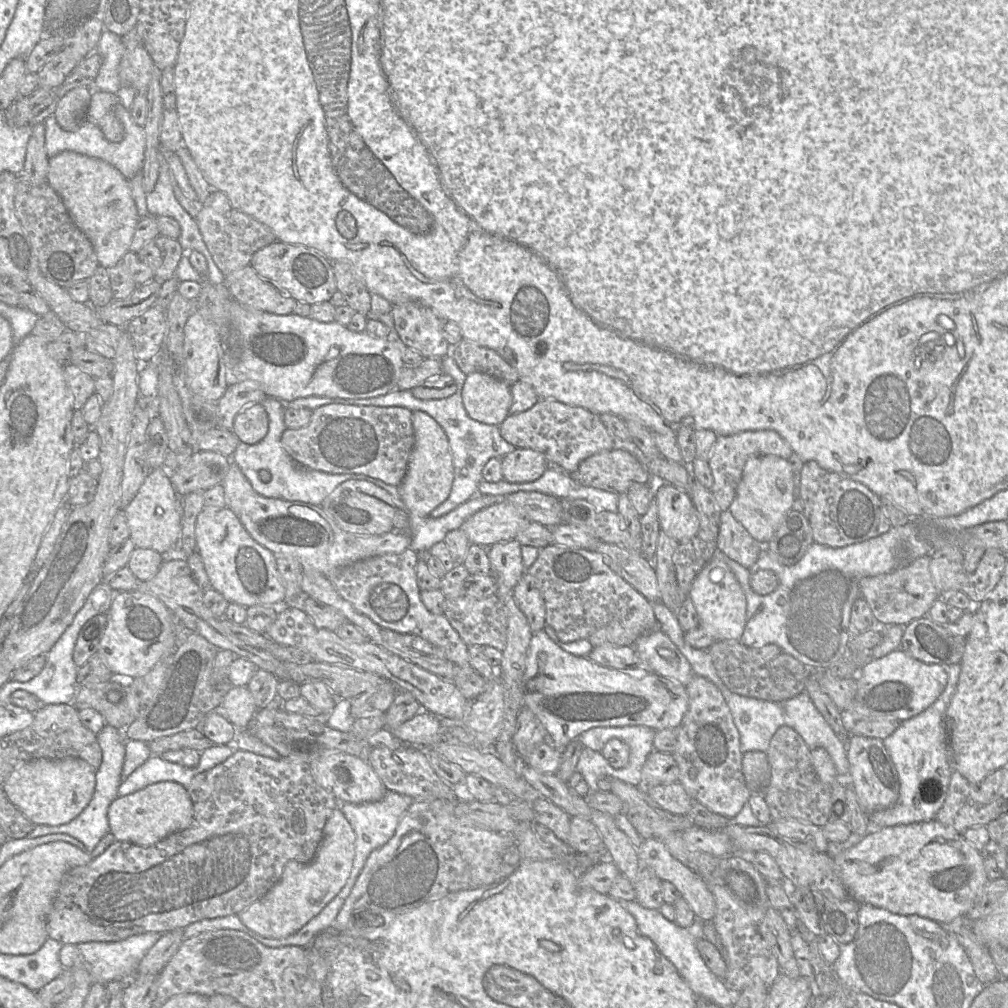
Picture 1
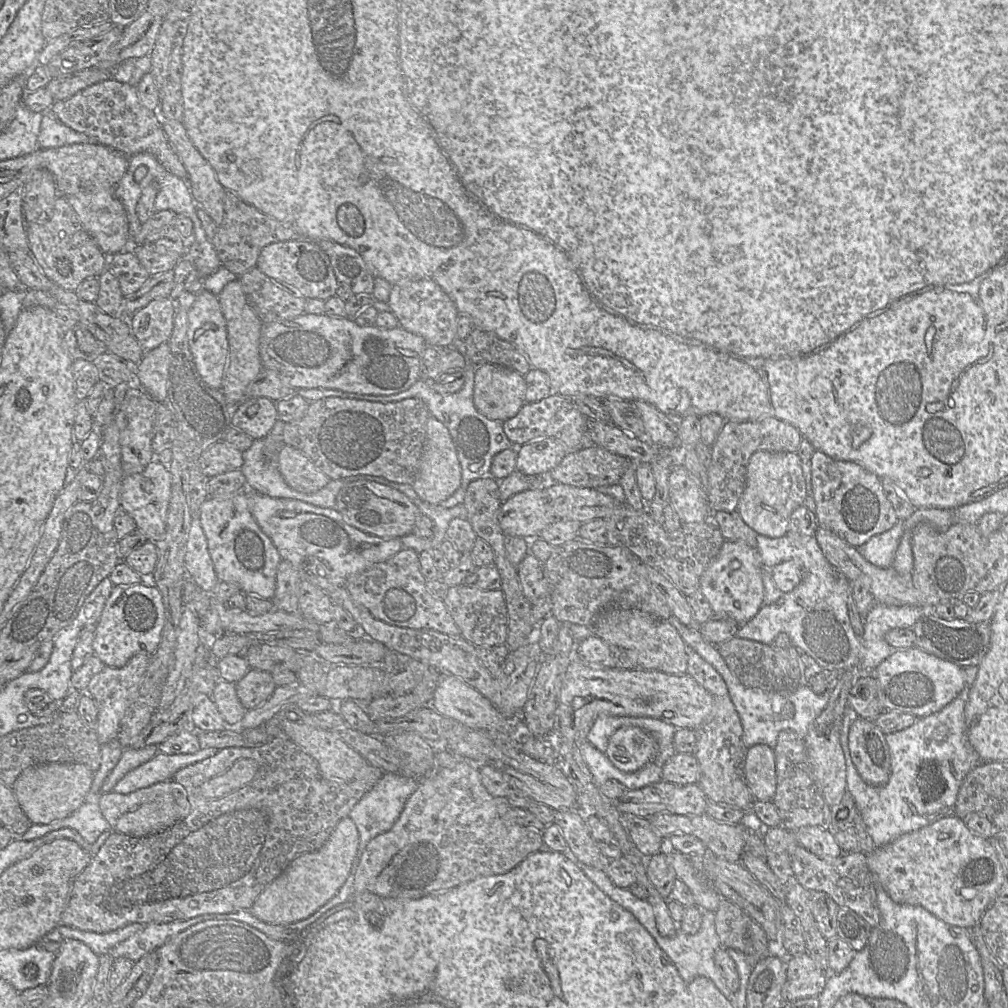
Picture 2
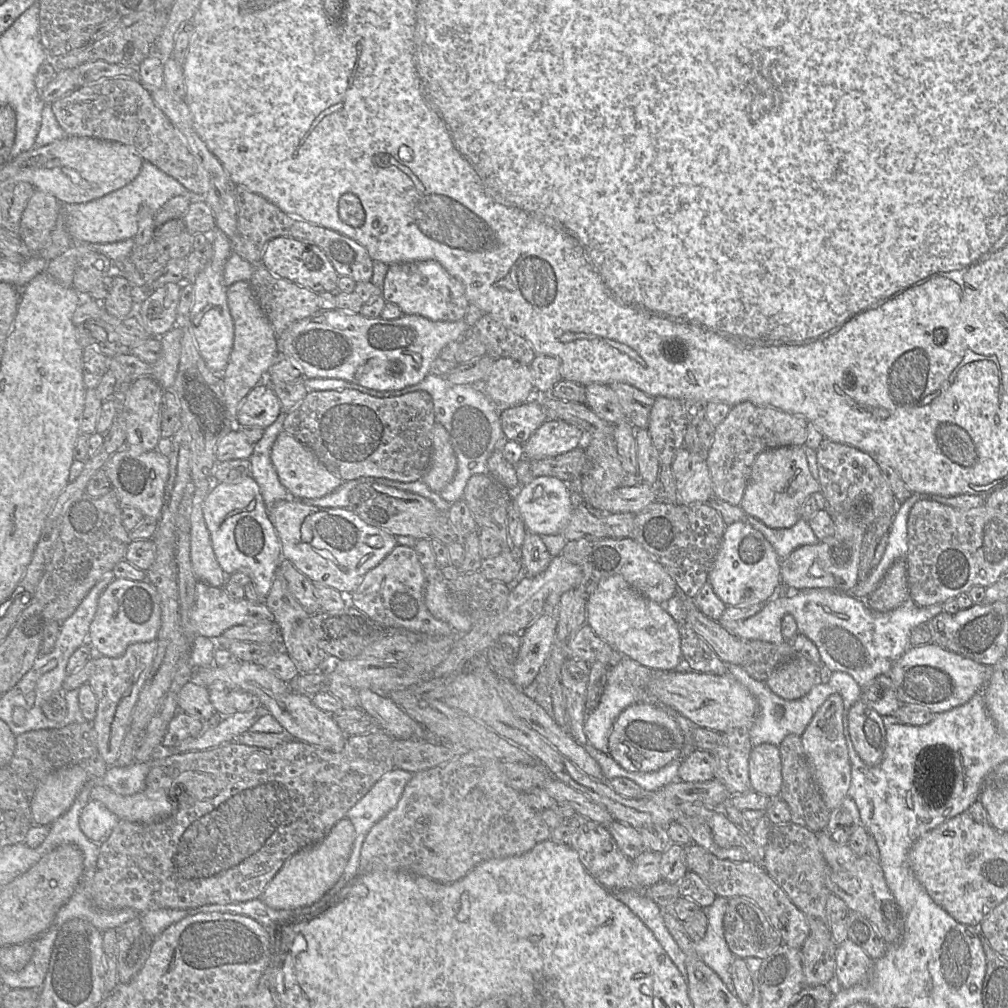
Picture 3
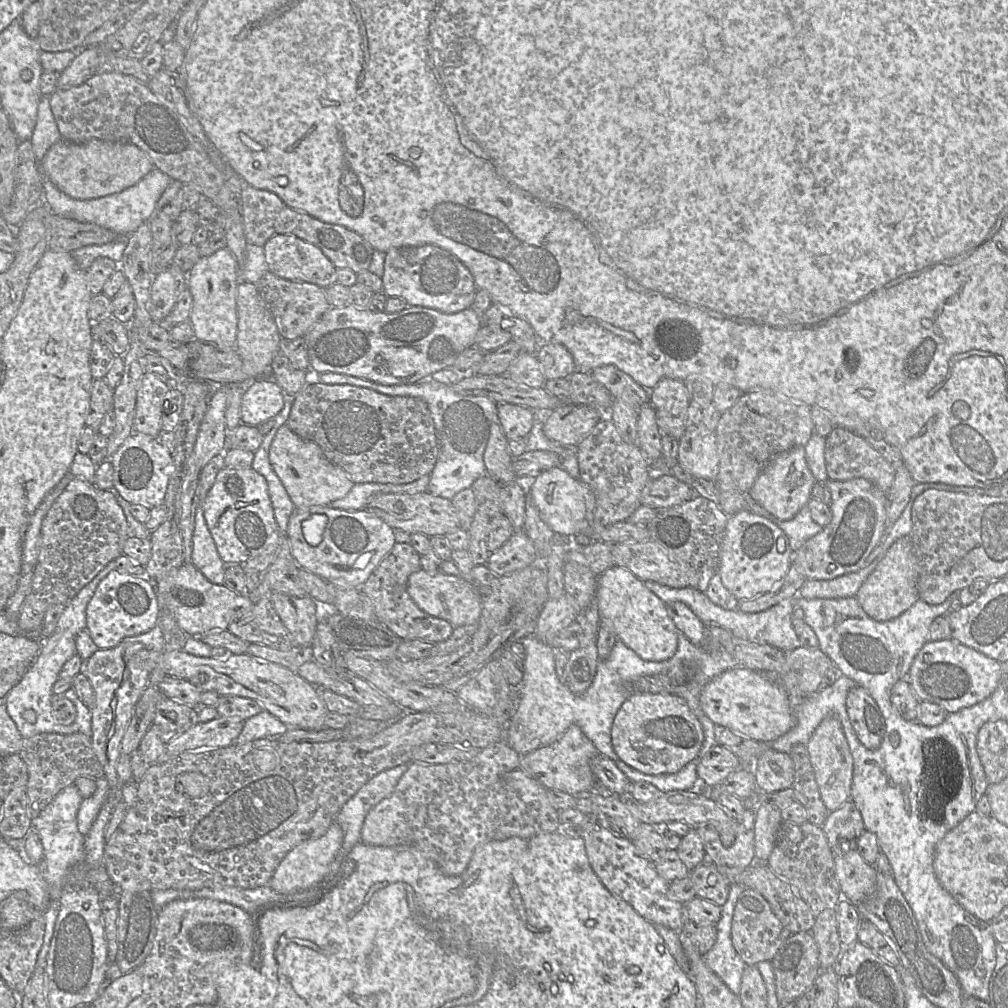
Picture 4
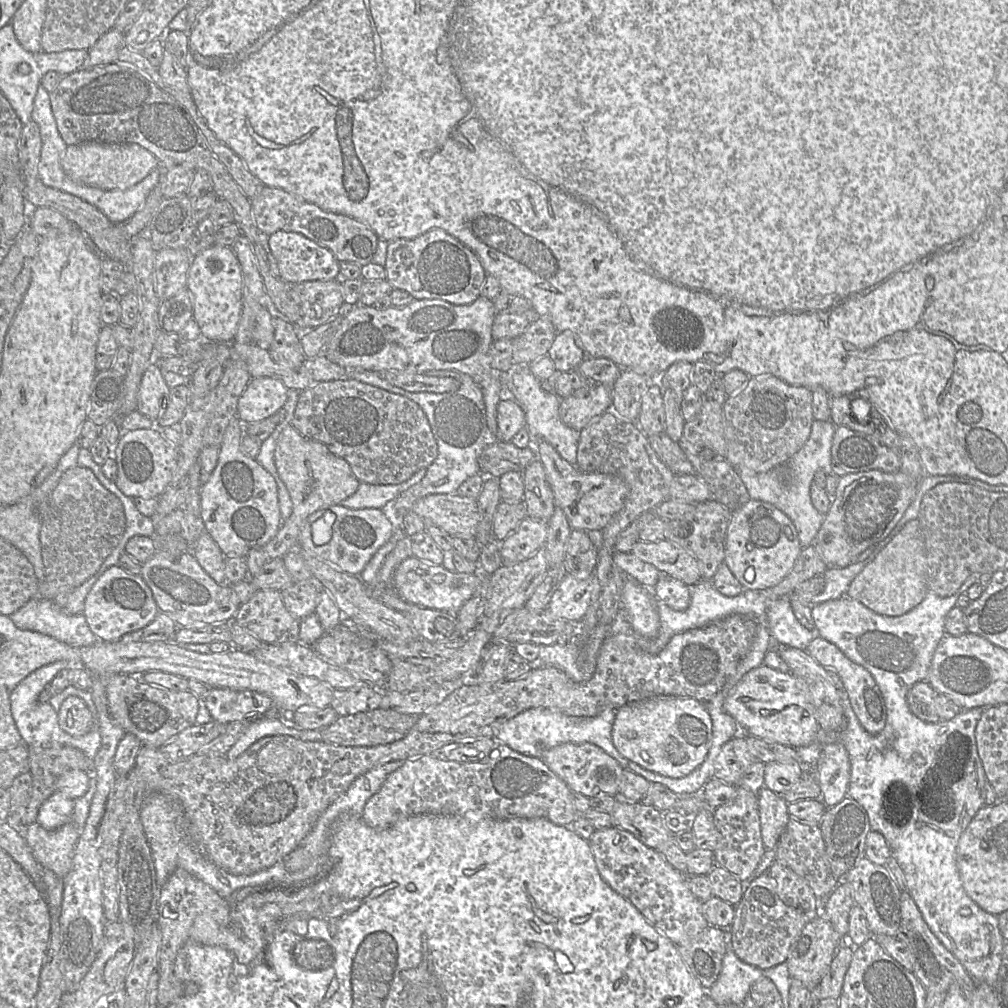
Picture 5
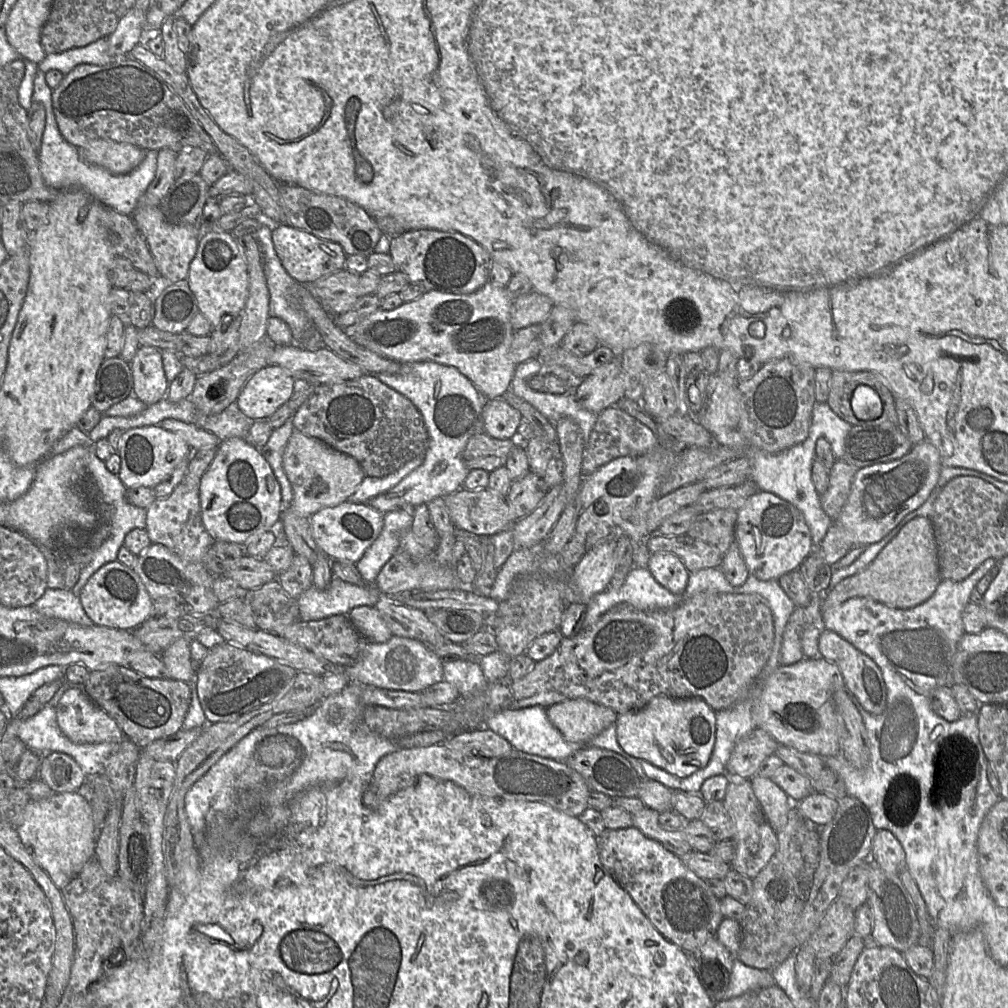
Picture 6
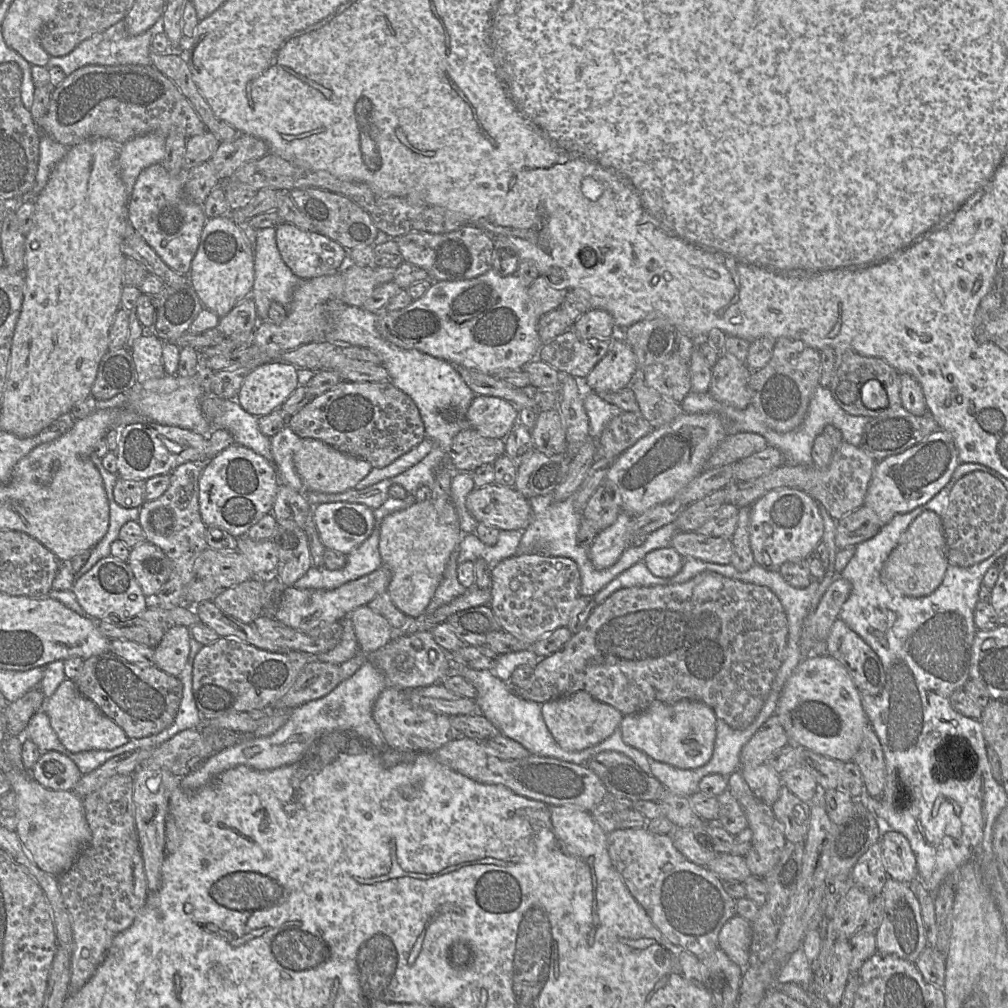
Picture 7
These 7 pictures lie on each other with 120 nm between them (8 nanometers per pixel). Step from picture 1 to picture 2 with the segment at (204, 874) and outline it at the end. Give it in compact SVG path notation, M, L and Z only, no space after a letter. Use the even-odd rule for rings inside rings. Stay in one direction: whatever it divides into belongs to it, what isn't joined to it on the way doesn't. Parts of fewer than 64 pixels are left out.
M271 738L263 745L249 747L227 747L220 749L215 755L200 762L188 765L178 770L172 780L181 784L187 793L190 804L189 814L161 832L143 837L133 837L112 831L97 854L92 857L90 864L76 877L73 882L68 904L61 916L61 923L79 930L96 933L106 933L117 930L132 923L152 924L168 923L193 918L206 913L228 913L236 910L249 910L259 894L275 880L289 863L297 856L318 850L327 841L338 822L347 817L355 804L370 791L384 775L384 771L371 764L367 764L355 779L343 782L325 779L319 770L316 760L304 752L297 744L288 738ZM250 758L258 763L255 777L243 787L221 798L208 799L200 792L200 786L207 780L227 771L236 761Z

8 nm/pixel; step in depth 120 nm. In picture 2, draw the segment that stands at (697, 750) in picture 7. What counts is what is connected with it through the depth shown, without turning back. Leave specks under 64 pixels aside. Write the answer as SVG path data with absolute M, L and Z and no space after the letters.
M623 726L610 737L605 755L621 771L634 772L654 758L657 747L649 732L636 726Z

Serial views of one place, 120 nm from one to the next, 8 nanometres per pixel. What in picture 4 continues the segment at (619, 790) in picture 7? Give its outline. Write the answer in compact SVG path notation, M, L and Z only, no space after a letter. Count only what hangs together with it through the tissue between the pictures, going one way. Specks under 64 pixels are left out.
M576 724L567 730L553 743L520 755L520 765L526 774L536 779L546 789L557 789L572 795L588 794L601 790L591 770L591 760L599 754L594 744Z

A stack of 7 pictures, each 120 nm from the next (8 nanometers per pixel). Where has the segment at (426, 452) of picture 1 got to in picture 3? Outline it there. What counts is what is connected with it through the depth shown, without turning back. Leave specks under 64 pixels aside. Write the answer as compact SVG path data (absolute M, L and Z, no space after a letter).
M437 421L432 429L432 442L429 468L422 480L430 490L439 494L453 480L457 458L448 432Z

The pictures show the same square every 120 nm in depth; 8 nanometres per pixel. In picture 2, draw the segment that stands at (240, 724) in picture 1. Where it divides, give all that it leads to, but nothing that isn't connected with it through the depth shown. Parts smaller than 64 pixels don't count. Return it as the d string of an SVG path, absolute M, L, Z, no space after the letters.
M219 680L211 694L218 711L228 727L237 727L246 709L239 701L234 683Z

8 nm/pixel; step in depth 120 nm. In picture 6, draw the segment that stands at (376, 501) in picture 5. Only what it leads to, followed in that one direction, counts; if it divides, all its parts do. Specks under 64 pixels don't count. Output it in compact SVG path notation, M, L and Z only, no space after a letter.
M425 453L407 462L396 472L386 477L376 478L366 476L355 492L349 497L348 501L354 504L368 503L374 497L388 491L400 483L412 471L420 467L424 463L424 460Z

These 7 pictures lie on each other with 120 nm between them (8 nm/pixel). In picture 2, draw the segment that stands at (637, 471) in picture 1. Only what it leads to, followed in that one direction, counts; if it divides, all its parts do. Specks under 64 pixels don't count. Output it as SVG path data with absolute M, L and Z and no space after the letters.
M589 443L581 450L569 453L560 464L549 472L548 476L556 483L574 487L598 488L611 486L619 483L629 462L626 457Z

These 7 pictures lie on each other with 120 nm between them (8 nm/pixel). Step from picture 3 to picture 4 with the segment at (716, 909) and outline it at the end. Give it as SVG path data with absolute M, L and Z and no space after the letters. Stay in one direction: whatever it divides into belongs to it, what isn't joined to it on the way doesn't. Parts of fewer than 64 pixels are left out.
M732 884L727 901L721 906L721 917L715 924L717 938L713 947L702 958L705 964L730 989L739 995L742 974L747 964L735 951L731 940L733 912L740 894L746 888L740 884Z

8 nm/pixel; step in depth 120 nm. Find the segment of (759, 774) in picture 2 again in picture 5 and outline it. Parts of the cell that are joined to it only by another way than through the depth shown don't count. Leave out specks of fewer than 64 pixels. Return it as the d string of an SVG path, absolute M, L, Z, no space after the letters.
M768 762L764 770L764 787L783 794L798 783L804 772L804 766L800 762Z

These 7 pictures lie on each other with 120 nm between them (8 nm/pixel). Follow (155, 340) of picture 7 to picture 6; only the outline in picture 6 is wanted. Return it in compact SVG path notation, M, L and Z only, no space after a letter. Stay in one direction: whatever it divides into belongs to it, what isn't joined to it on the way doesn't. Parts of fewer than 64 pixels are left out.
M141 346L130 363L133 395L147 406L167 395L169 382L164 373L161 352L156 347Z

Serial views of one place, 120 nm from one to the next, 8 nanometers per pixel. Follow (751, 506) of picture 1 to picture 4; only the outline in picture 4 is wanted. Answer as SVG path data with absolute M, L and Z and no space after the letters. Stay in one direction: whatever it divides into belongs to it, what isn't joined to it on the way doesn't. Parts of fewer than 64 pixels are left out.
M793 447L772 457L748 492L771 515L785 521L794 518L808 503L811 498L811 489L816 482L808 467L804 447Z

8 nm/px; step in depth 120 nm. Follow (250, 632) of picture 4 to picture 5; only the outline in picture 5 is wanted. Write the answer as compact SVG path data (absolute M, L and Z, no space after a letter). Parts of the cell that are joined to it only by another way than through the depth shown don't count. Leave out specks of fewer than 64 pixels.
M278 590L256 591L246 603L240 605L234 621L266 644L299 642L300 620L286 609Z

